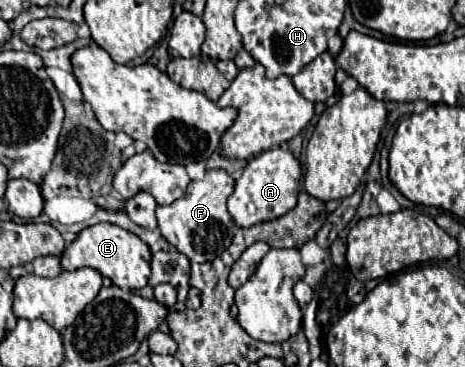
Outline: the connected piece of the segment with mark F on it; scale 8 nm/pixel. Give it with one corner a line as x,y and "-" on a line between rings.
208,170
204,174
202,180
192,180
186,188
186,194
178,200
174,200
168,206
158,206
156,208
156,220
158,220
158,228
162,232
162,236
168,240
168,244
172,244
178,252
186,254
190,262
212,262
216,256
220,256
232,242
232,234
234,234
234,224
232,218
228,214
226,208
226,200
228,196
234,192
234,180
224,172
224,170

